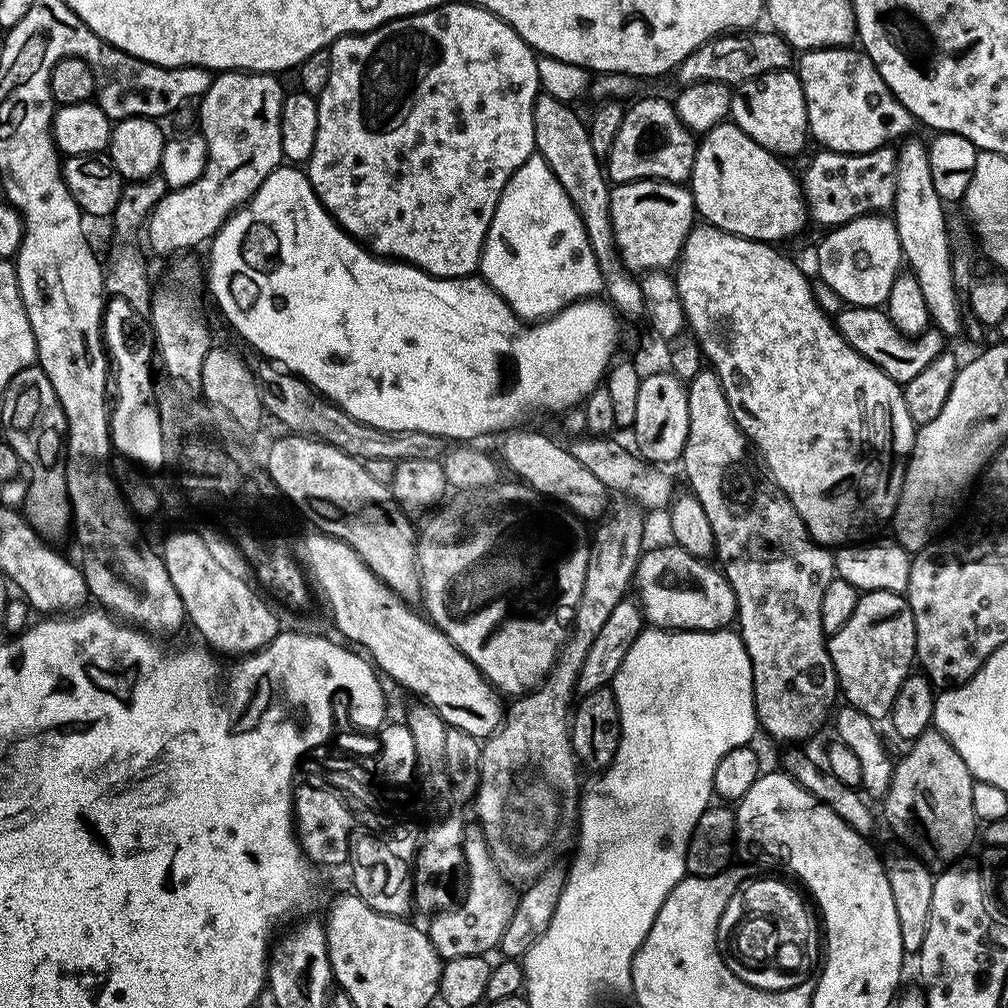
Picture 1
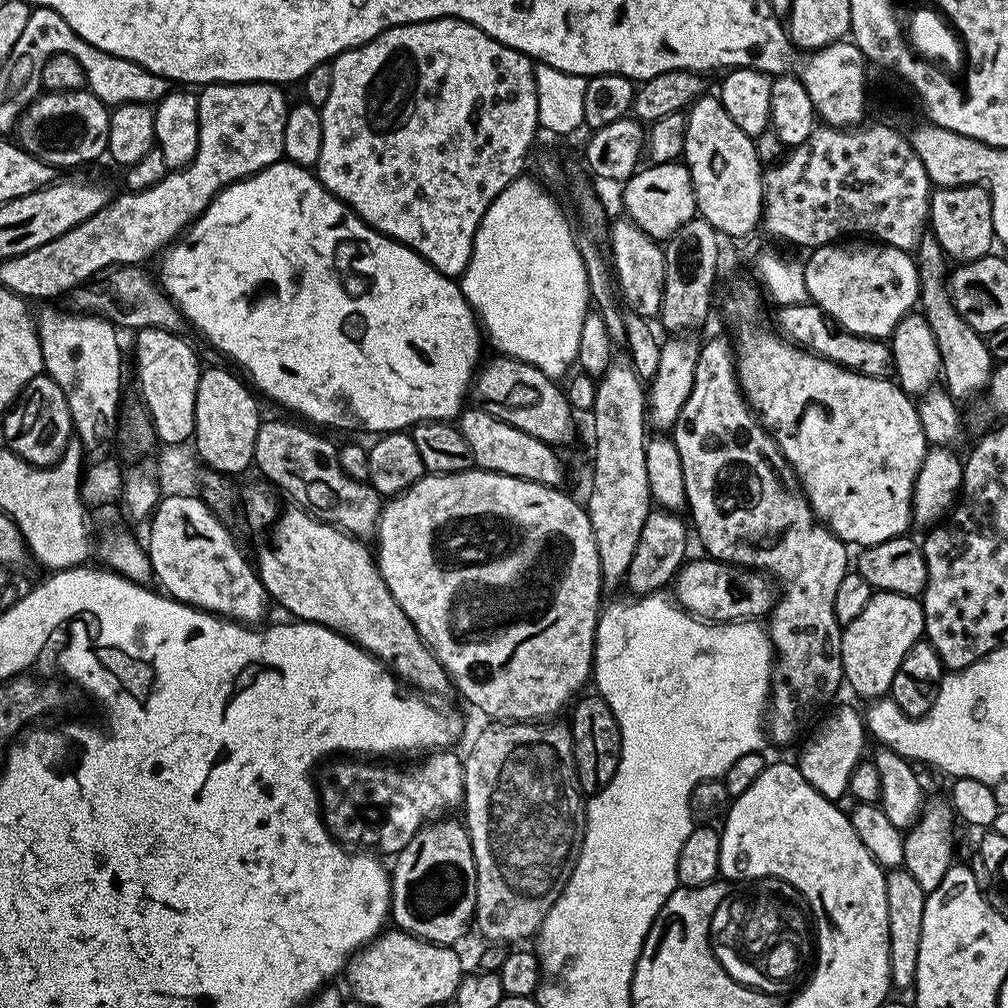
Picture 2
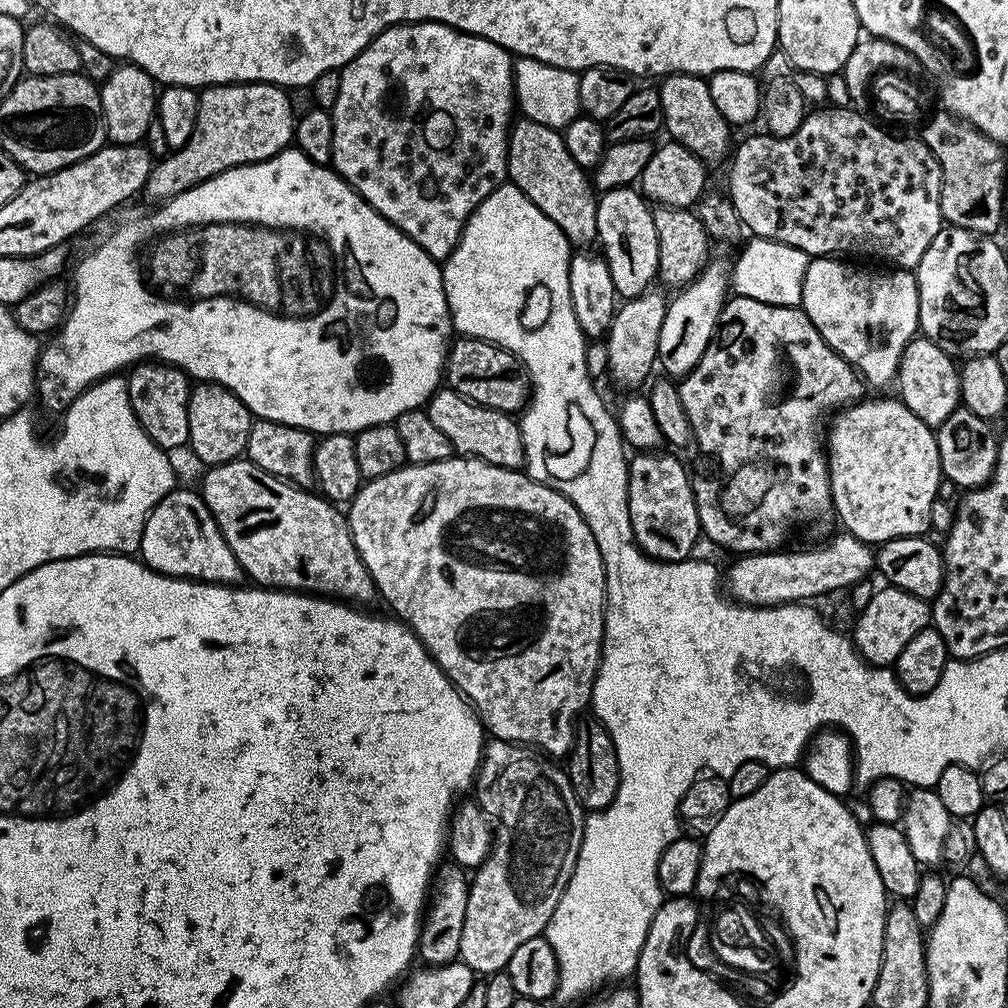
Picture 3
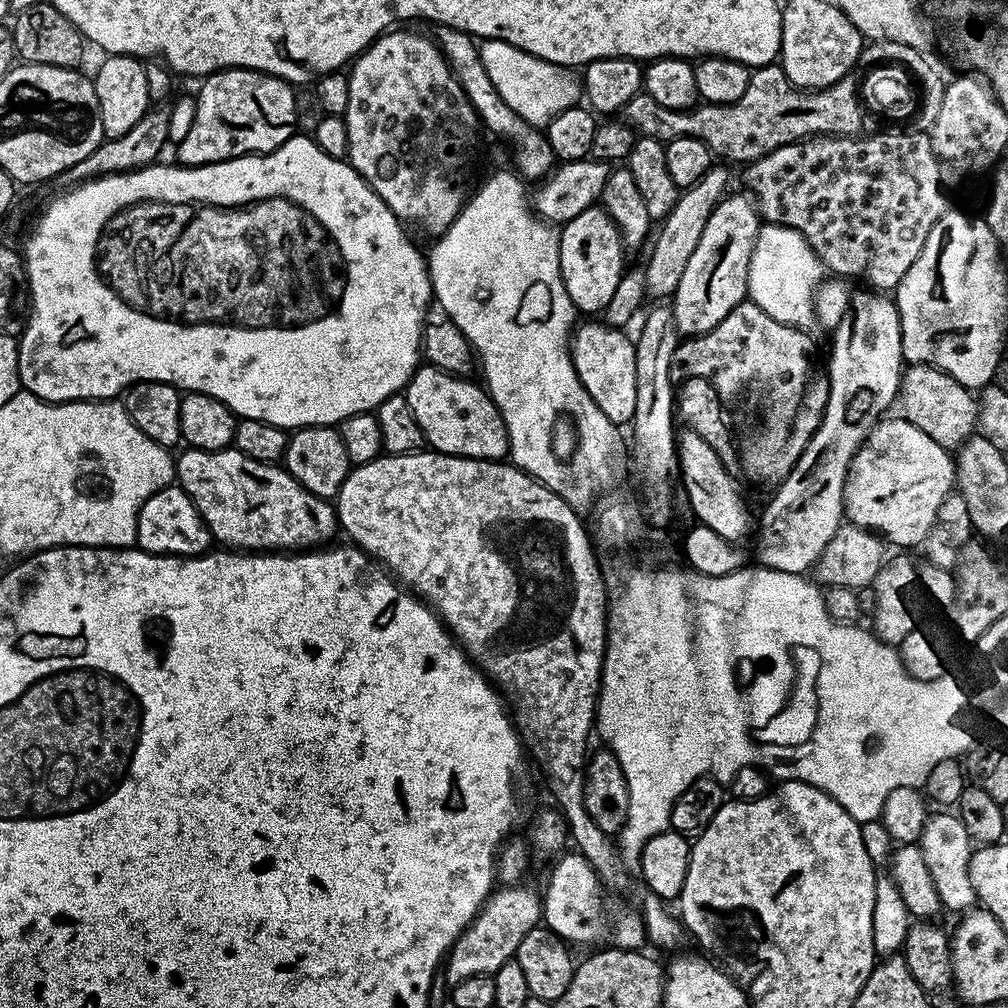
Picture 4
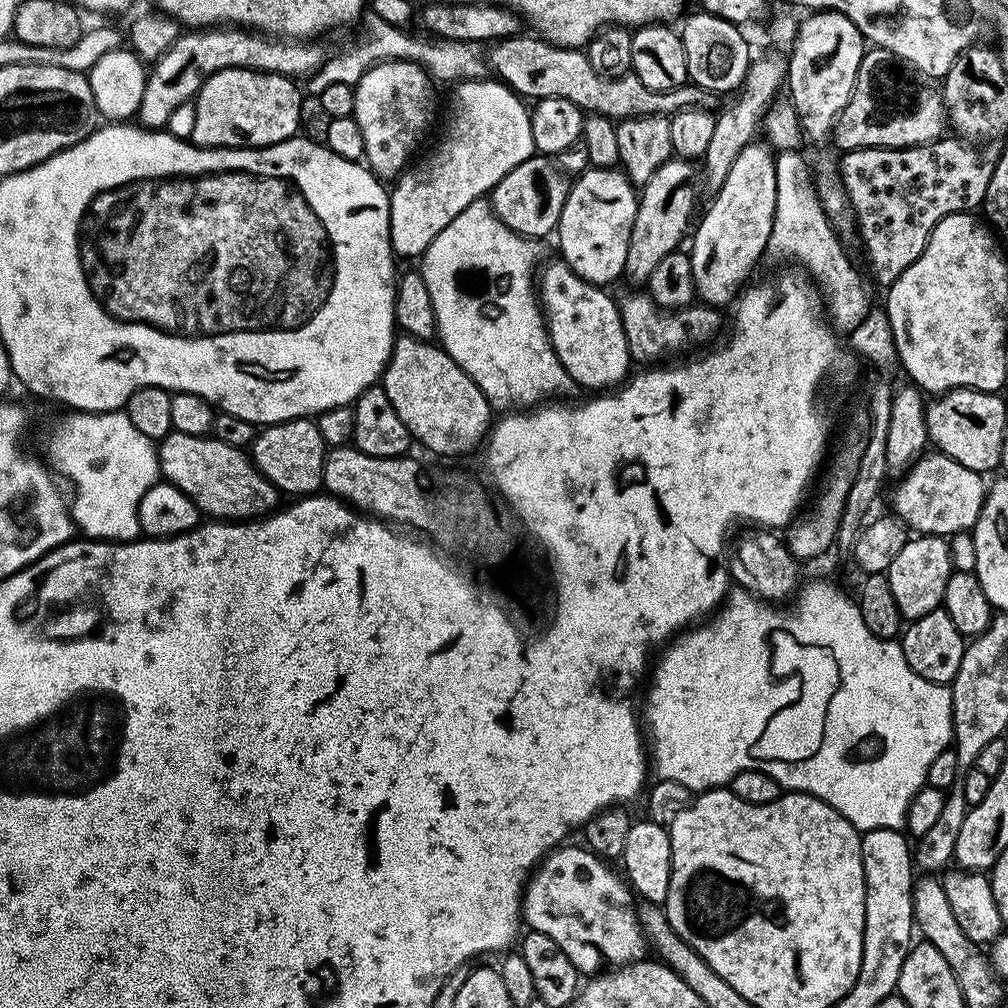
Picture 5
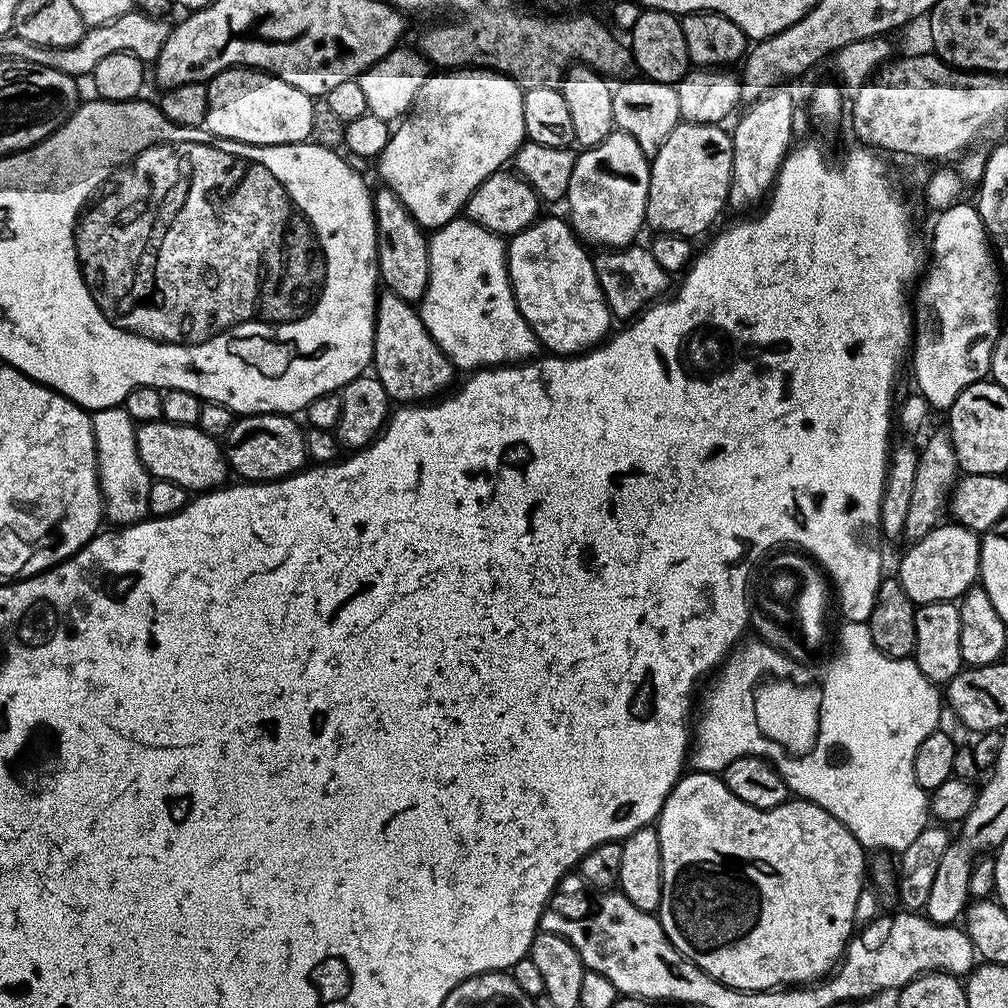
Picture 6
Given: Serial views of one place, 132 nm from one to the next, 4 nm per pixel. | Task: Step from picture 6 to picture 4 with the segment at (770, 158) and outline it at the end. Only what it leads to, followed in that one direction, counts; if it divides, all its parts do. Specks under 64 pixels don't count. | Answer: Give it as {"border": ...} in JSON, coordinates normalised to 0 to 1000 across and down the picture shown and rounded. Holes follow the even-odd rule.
{"border":[[[719,193],[704,212],[704,220],[700,220],[685,260],[681,260],[677,280],[673,280],[665,302],[673,327],[683,335],[708,327],[728,304],[739,301],[742,293],[741,272],[756,219],[745,193],[726,193]]]}

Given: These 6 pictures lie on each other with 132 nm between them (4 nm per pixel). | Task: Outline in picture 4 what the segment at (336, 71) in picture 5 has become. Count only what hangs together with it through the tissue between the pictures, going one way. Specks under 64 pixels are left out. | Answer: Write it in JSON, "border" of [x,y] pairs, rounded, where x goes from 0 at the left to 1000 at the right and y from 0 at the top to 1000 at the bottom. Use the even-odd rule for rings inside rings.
{"border":[[[496,39],[479,40],[475,43],[475,57],[486,81],[497,93],[498,99],[524,124],[532,128],[541,128],[558,109],[570,106],[577,95],[576,80],[566,70],[546,63],[540,59],[522,54],[513,47]]]}

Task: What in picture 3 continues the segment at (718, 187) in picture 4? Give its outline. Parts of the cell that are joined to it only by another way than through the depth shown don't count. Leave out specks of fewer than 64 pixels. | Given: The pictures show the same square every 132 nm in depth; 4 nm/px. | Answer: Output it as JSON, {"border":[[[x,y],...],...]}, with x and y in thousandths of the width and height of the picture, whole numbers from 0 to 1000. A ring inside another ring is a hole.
{"border":[[[644,288],[635,294],[620,297],[612,305],[601,332],[604,345],[602,372],[607,373],[609,380],[616,381],[619,385],[627,385],[623,387],[634,386],[631,384],[635,380],[638,382],[648,372],[647,364],[650,366],[653,361],[653,331],[657,331],[657,319],[661,315],[663,298],[651,289]]]}

